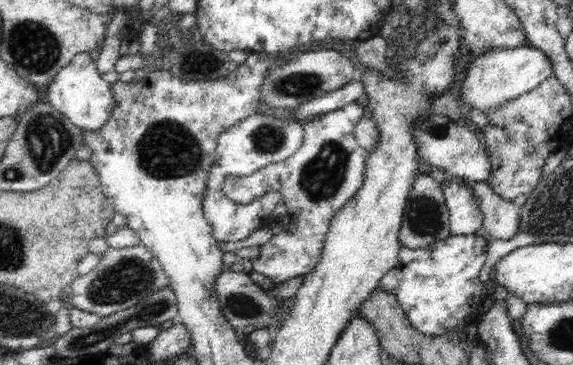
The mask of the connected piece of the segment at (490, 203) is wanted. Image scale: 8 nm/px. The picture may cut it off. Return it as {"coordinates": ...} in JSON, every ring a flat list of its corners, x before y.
{"coordinates":[[457,178,459,182,469,185,483,212,481,231,491,238,508,240,517,235,520,226,521,206,512,201,503,200,493,191,487,182,474,182]]}

